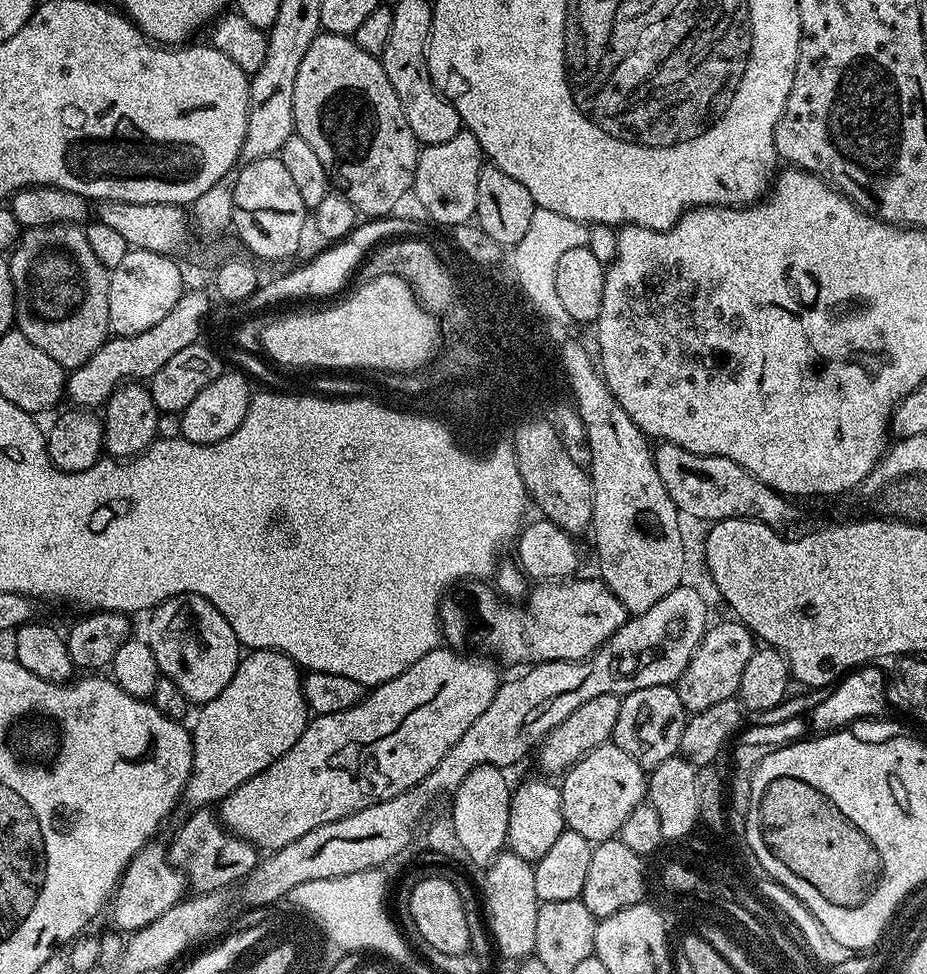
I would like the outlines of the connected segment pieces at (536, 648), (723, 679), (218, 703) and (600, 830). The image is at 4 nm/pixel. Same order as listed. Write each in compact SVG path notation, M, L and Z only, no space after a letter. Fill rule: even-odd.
M476 578L457 583L440 602L443 639L453 650L476 650L484 640L493 657L501 656L508 664L524 664L520 666L546 660L584 660L623 626L630 613L603 580L579 580L537 583L523 601L524 608L501 599L491 583Z
M727 619L721 624L713 623L704 633L686 670L674 685L678 698L682 698L682 706L689 714L710 710L710 706L733 699L739 693L742 670L746 670L746 662L750 662L754 651L754 637L752 631L739 620Z
M252 651L243 657L226 690L199 709L196 725L191 725L192 769L184 787L183 803L189 809L219 805L231 792L238 790L242 782L254 778L266 766L270 766L306 730L310 719L308 703L304 701L301 669L291 656L279 652L276 656L256 656ZM276 664L288 668L284 680L272 680Z
M611 742L587 752L577 764L563 773L558 787L562 794L562 814L567 828L593 842L611 840L639 804L645 803L648 782L646 770Z

